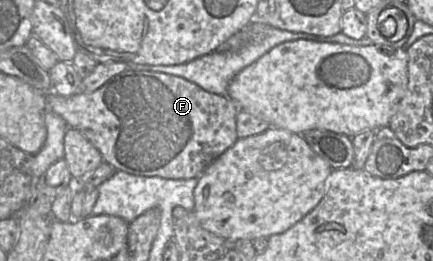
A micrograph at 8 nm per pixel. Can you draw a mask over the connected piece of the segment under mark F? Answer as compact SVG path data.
M130 70L113 76L92 93L78 92L69 97L46 93L46 109L61 116L100 152L103 161L116 171L165 179L198 178L205 169L238 140L236 116L239 107L226 95L217 95L197 84L171 74L150 70Z

